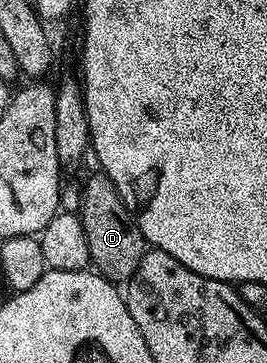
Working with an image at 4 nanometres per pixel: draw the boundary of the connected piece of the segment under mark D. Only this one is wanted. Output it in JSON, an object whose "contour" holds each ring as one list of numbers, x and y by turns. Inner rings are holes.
{"contour":[[94,171,83,180,78,214,82,229,86,229,86,245,90,245,90,263,96,274,117,285,127,284,142,263,146,244,110,176]]}

